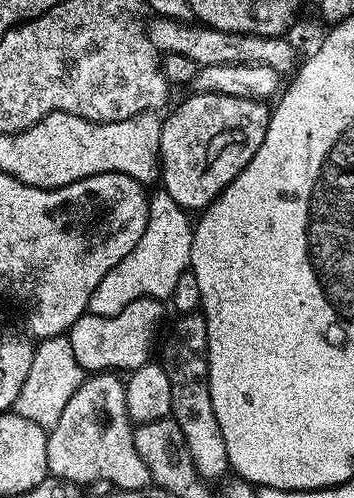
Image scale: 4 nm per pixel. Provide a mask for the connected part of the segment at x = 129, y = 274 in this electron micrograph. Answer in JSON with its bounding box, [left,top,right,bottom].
[108,190,193,306]

